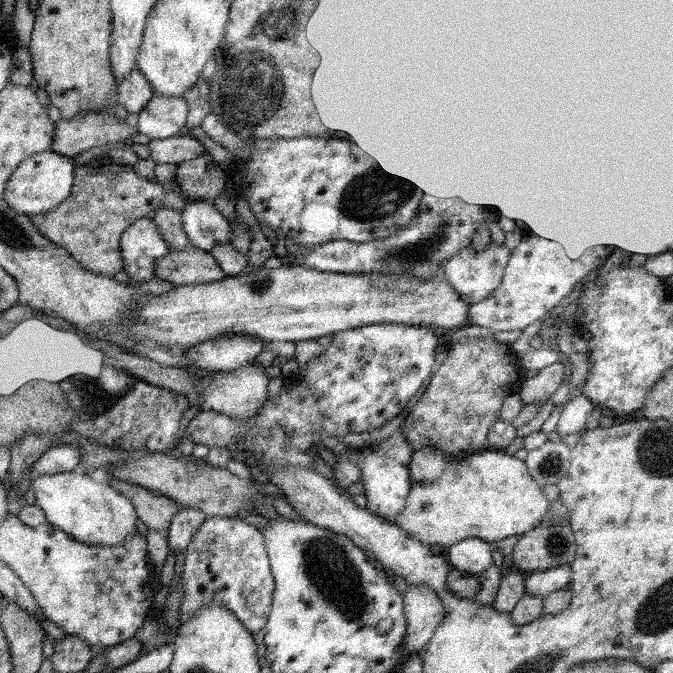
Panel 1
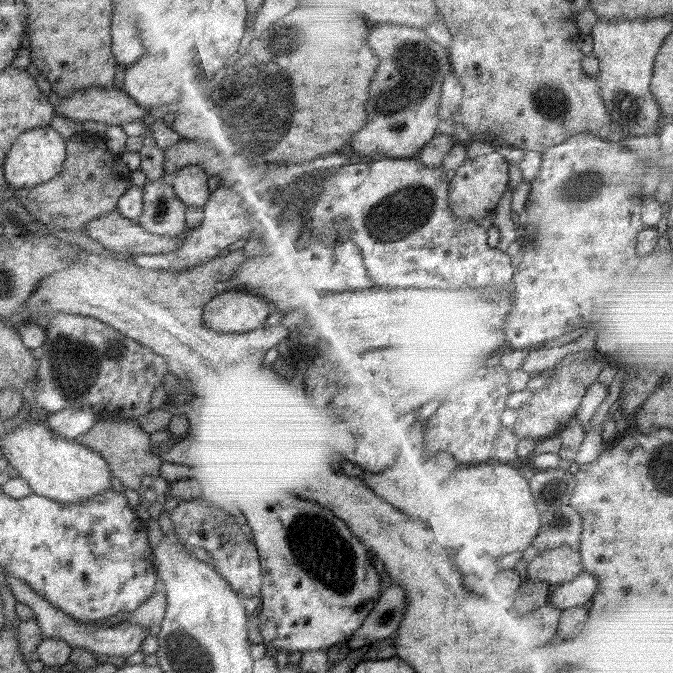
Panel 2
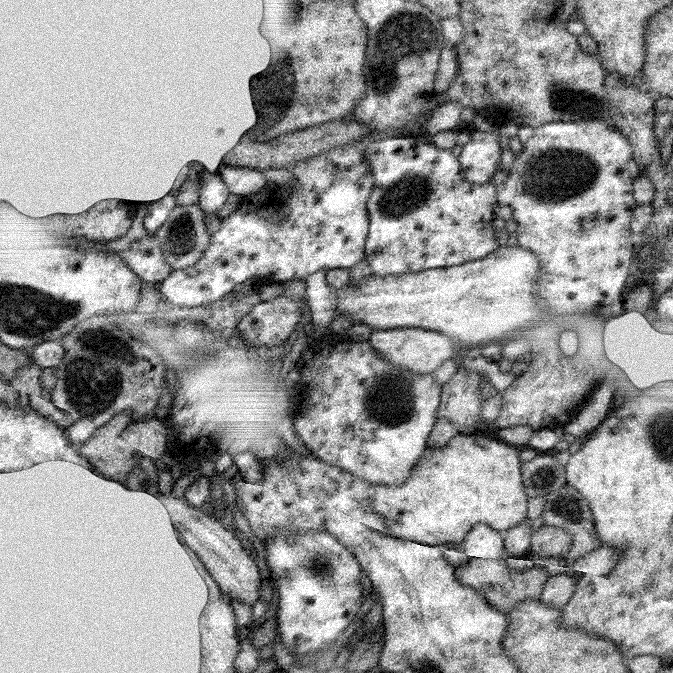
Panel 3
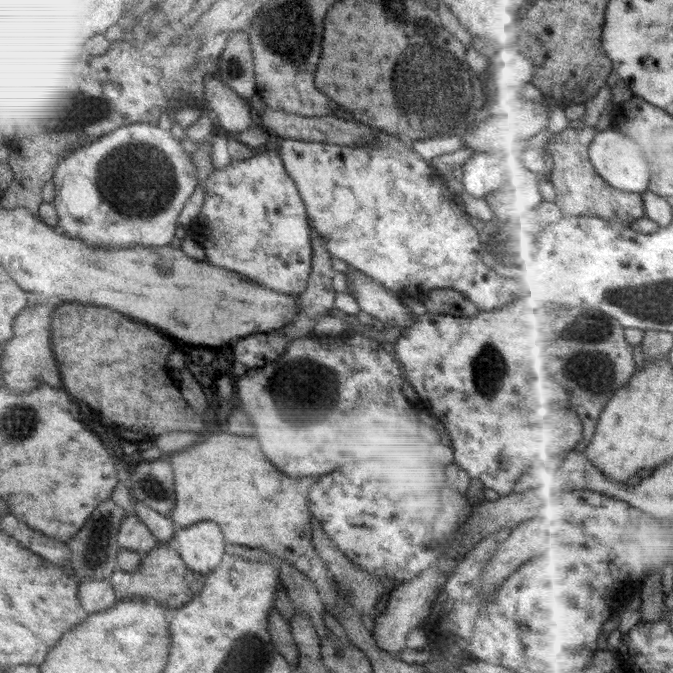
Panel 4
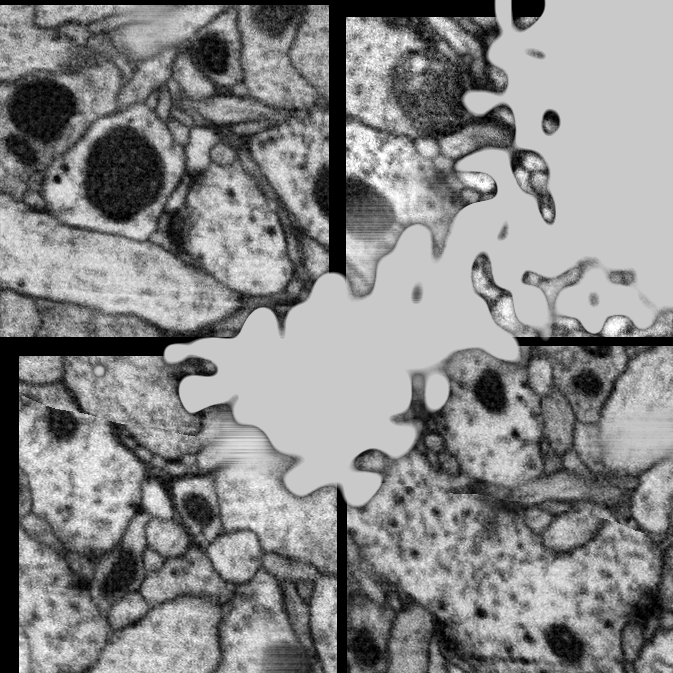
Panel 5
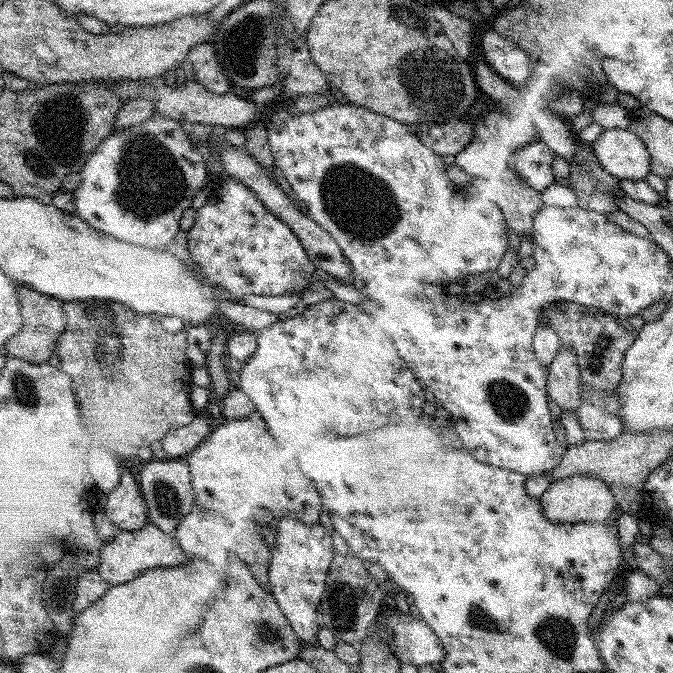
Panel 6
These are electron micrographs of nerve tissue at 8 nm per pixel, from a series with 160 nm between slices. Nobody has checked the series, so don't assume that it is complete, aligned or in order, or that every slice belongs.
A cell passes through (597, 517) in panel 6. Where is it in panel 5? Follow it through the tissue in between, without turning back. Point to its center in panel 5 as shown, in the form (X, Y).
(569, 531)

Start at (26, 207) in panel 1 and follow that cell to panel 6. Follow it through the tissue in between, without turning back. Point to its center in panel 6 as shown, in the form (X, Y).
(619, 151)

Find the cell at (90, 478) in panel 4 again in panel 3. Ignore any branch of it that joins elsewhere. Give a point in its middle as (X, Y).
(634, 468)

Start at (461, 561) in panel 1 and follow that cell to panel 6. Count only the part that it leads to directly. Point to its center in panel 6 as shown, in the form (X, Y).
(202, 533)

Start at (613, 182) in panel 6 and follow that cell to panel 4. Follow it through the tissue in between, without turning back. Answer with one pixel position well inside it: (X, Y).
(581, 192)

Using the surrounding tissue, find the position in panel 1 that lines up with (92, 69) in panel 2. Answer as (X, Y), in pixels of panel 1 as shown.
(103, 91)

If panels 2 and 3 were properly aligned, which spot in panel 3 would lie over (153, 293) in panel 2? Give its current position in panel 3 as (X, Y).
(175, 319)

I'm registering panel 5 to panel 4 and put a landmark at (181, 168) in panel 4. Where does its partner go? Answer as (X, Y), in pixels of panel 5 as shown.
(158, 161)

